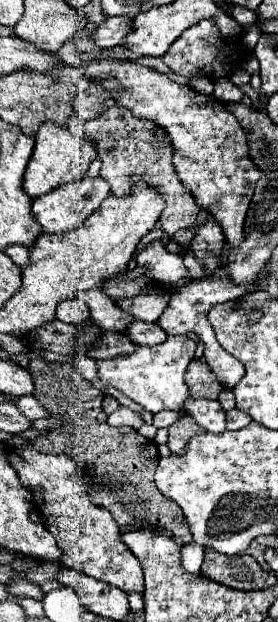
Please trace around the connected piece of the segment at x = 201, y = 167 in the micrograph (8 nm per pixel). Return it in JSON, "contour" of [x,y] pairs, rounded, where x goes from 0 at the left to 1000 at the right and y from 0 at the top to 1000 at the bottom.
{"contour":[[[360,96],[324,100],[295,116],[345,125],[424,125],[446,135],[446,148],[410,148],[403,158],[496,190],[576,199],[626,232],[626,267],[662,299],[683,302],[719,334],[734,334],[806,370],[813,399],[871,392],[878,347],[914,312],[914,299],[942,277],[892,251],[892,228],[871,203],[770,154],[727,154],[676,138],[619,132],[597,119],[518,109],[489,100],[446,96]]]}

